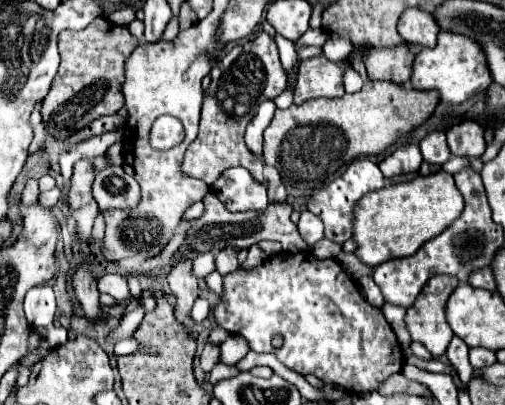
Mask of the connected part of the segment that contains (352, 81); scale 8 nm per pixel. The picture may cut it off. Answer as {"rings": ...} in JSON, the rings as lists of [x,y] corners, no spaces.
{"rings":[[[344,63],[343,67],[343,83],[346,93],[358,92],[363,86],[363,80],[358,72],[350,63]]]}

